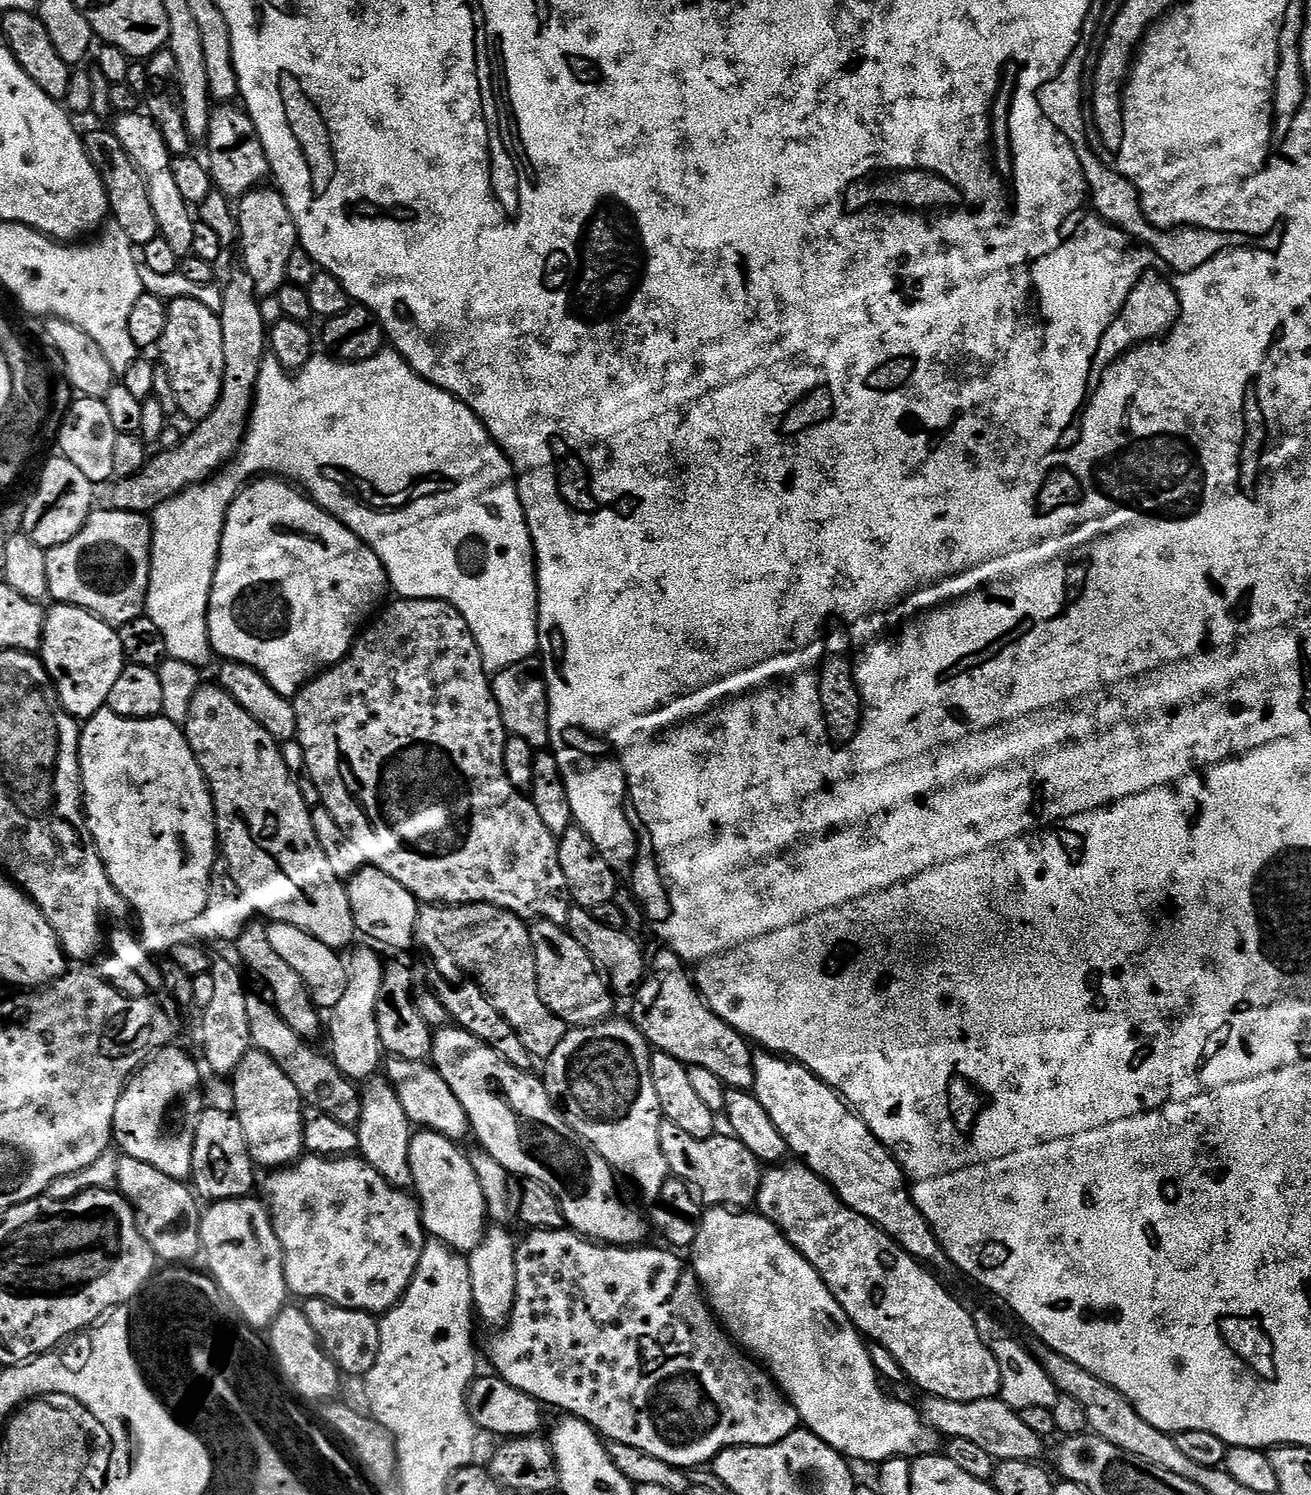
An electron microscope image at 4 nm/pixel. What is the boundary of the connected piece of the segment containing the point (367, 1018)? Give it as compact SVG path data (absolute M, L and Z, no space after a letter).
M353 947L347 953L349 956L346 956L344 965L348 975L346 978L346 994L342 994L342 1002L338 1002L338 1006L330 1009L332 1021L329 1024L327 1021L326 1024L326 1036L328 1032L329 1038L332 1039L330 1059L338 1066L340 1073L353 1082L364 1082L375 1077L379 1073L376 1072L379 1068L381 1071L382 1060L380 1064L380 1056L382 1057L384 1052L378 1034L376 1011L378 1010L378 998L382 990L385 961L380 960L379 954L381 955L381 953L375 947L367 947Z

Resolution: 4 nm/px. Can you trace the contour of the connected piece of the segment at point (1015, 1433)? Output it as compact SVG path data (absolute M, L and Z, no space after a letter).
M925 1395L923 1399L924 1401L918 1404L918 1411L941 1437L948 1440L966 1438L966 1442L975 1442L997 1462L1002 1460L1036 1462L1041 1459L1039 1456L1044 1452L1045 1441L1038 1434L1034 1434L1034 1430L1029 1430L1026 1422L1022 1422L1019 1412L1006 1406L1003 1400L993 1398L978 1402L954 1402L929 1395Z

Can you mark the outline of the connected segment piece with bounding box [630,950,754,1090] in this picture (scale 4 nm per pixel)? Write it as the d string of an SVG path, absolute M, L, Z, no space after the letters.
M670 950L663 951L653 960L651 957L650 971L634 993L631 1023L655 1051L670 1054L683 1064L711 1070L729 1089L751 1089L754 1052L749 1041L705 1004L684 961Z

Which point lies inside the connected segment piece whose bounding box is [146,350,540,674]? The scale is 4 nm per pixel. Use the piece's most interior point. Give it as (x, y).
(410, 470)

